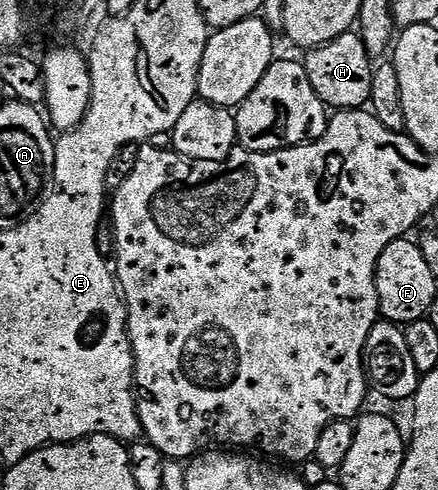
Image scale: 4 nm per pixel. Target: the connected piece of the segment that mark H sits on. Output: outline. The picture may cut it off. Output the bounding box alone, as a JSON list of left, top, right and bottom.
[302,31,374,111]

